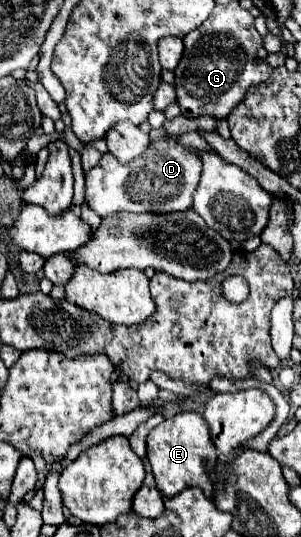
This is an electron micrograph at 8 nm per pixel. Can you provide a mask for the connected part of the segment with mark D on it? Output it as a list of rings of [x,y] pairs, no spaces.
[[[171,139],[149,143],[143,157],[129,163],[119,163],[111,153],[103,153],[101,161],[85,173],[85,203],[99,217],[115,211],[173,213],[191,209],[191,197],[199,183],[199,161],[193,153],[195,149],[177,145]]]

